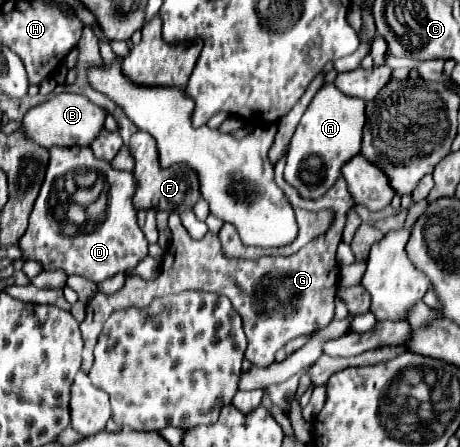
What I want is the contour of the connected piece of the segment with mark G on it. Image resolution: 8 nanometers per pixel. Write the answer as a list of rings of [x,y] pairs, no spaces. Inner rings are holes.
[[[282,158],[275,164],[275,182],[287,194],[292,207],[313,210],[313,212],[333,210],[333,228],[329,228],[329,232],[317,236],[317,240],[311,240],[309,244],[305,244],[305,248],[301,248],[299,252],[291,256],[265,256],[259,260],[239,260],[239,258],[227,258],[223,254],[217,234],[207,232],[201,240],[193,240],[189,232],[183,228],[179,214],[173,212],[169,216],[169,228],[173,234],[169,246],[177,251],[163,262],[163,272],[155,280],[129,276],[125,286],[119,292],[109,296],[99,292],[87,302],[85,320],[81,322],[81,332],[85,340],[83,364],[81,364],[83,372],[89,372],[93,364],[93,346],[97,342],[97,334],[101,332],[111,312],[129,308],[129,306],[145,308],[153,298],[181,292],[181,290],[217,292],[231,300],[233,308],[243,318],[243,328],[249,340],[245,358],[253,366],[273,364],[275,352],[283,348],[287,342],[291,342],[293,338],[301,334],[311,334],[333,320],[335,292],[337,292],[337,278],[339,278],[339,264],[335,260],[335,250],[337,250],[337,244],[341,242],[345,214],[355,204],[343,178],[339,178],[337,184],[333,184],[333,188],[329,188],[329,192],[321,196],[321,200],[301,200],[301,194],[283,178],[285,166],[286,158]]]

